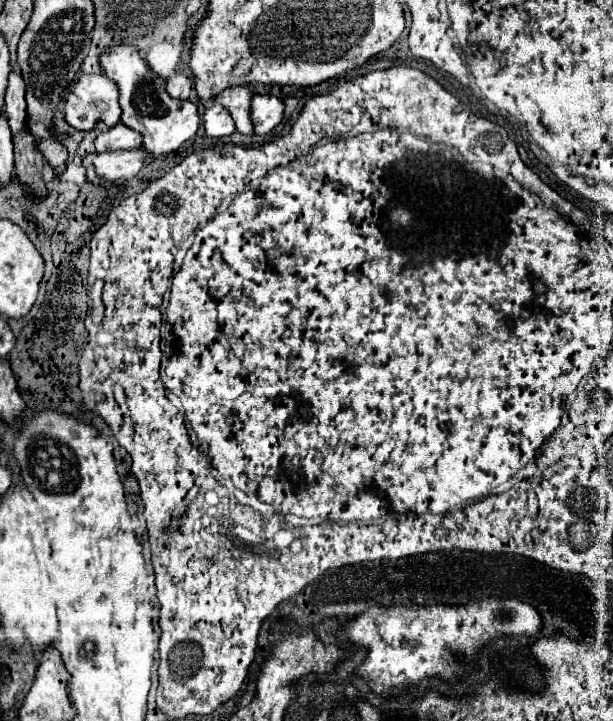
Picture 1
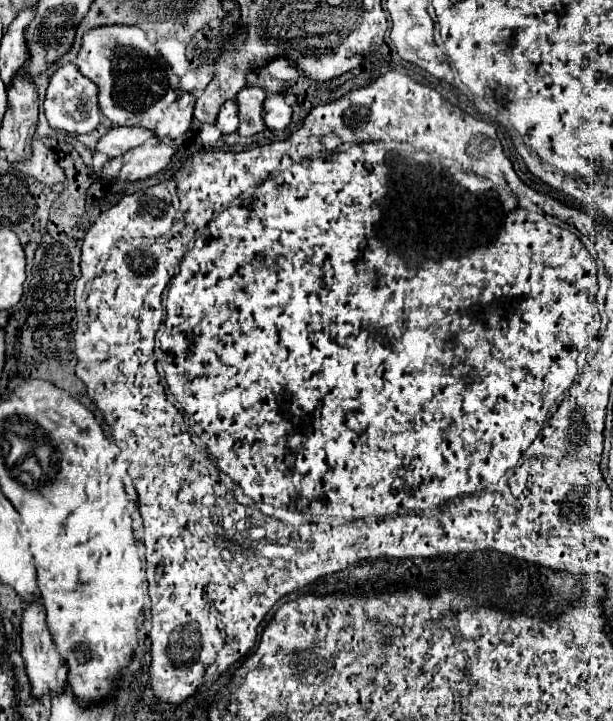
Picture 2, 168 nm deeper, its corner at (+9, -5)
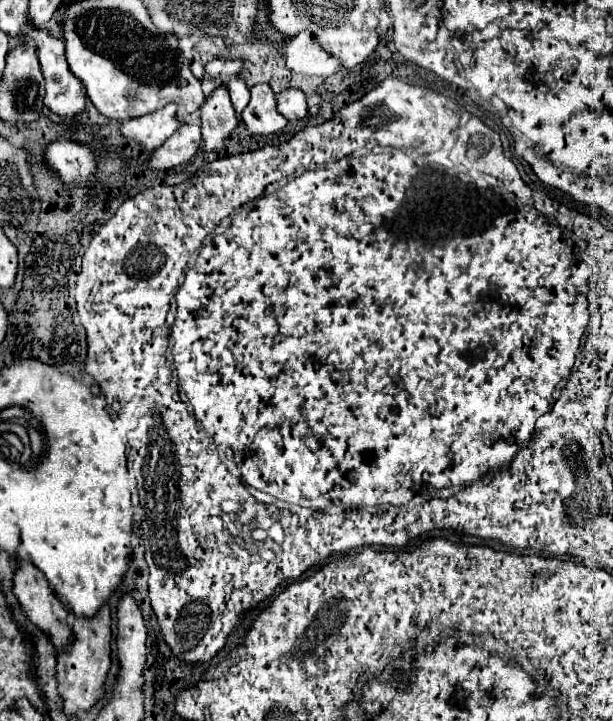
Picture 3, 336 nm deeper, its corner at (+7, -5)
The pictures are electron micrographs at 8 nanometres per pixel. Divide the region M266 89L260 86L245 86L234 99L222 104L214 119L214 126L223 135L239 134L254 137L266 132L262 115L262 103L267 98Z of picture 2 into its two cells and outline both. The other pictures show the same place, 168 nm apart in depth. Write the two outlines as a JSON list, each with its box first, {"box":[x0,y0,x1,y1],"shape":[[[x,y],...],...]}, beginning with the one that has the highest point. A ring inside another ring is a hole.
[{"box":[234,85,267,137],"shape":[[[248,85],[234,96],[239,118],[236,133],[239,136],[254,137],[266,132],[262,115],[262,103],[267,95],[266,89],[260,86]]]},{"box":[214,99,239,135],"shape":[[[230,99],[222,104],[217,114],[217,119],[214,119],[214,126],[223,135],[232,134],[237,131],[239,125],[238,109],[234,99]]]}]

